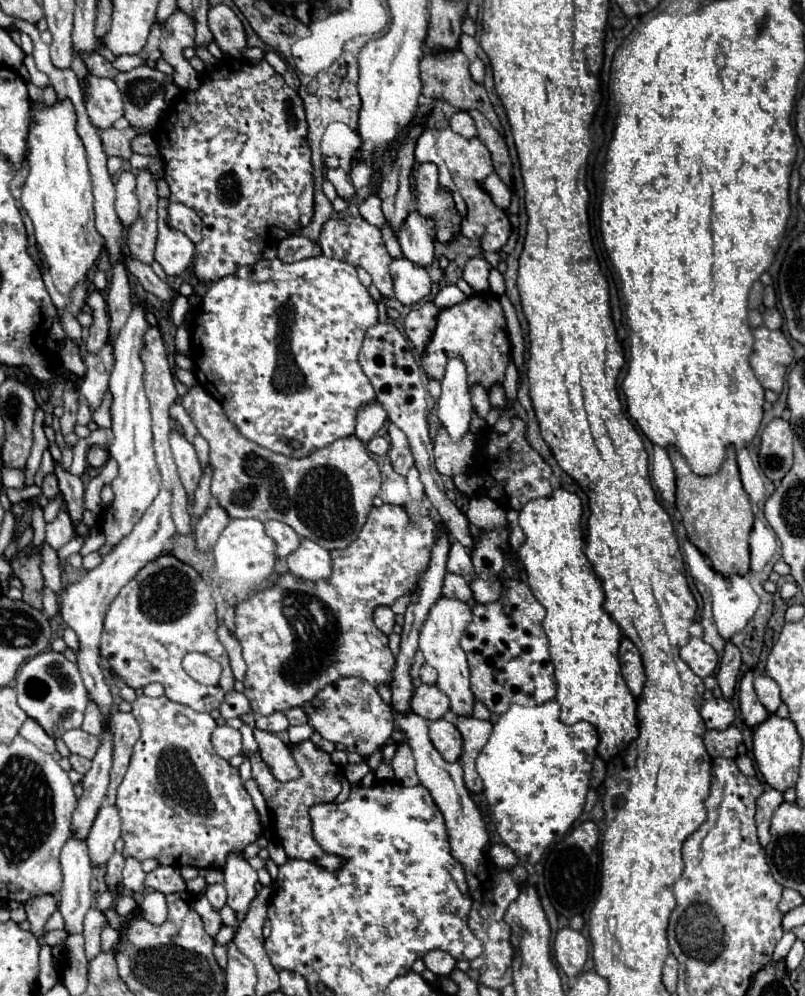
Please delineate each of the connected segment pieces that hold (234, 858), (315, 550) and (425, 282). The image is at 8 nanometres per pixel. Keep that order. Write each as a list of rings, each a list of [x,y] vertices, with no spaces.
[[[232,852],[228,854],[228,862],[224,866],[226,874],[226,890],[228,890],[228,906],[236,910],[236,918],[244,920],[250,902],[256,896],[256,870],[246,862],[244,852]]]
[[[302,538],[302,544],[296,552],[288,556],[288,568],[302,580],[324,580],[332,574],[332,560],[330,552],[324,550],[320,544]]]
[[[394,258],[390,264],[390,274],[394,280],[396,298],[406,306],[418,304],[424,296],[430,294],[428,270],[422,266],[416,266],[412,260]]]

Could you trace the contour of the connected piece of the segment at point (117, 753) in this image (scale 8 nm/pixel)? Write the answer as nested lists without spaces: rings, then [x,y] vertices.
[[[114,710],[112,712],[112,720],[110,720],[112,732],[114,732],[114,766],[112,766],[112,774],[110,774],[110,786],[108,786],[108,802],[114,804],[116,802],[116,790],[126,774],[128,762],[130,762],[130,754],[134,744],[140,738],[140,728],[136,718],[128,712],[120,712]]]

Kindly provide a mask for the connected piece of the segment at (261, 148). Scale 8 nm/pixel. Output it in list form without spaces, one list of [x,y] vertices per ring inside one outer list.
[[[246,60],[232,62],[228,66],[222,66],[220,70],[210,72],[210,78],[206,82],[202,82],[198,90],[188,92],[184,96],[184,100],[176,104],[174,112],[176,112],[174,126],[170,124],[171,128],[164,128],[158,134],[160,154],[165,162],[164,178],[170,186],[170,202],[180,202],[184,206],[194,208],[204,222],[202,242],[196,244],[196,254],[194,254],[194,264],[192,264],[194,274],[200,282],[214,282],[228,274],[234,274],[240,266],[256,264],[262,258],[262,252],[266,248],[266,238],[268,238],[270,228],[278,226],[278,228],[286,228],[288,232],[296,232],[298,226],[302,230],[310,224],[312,214],[314,214],[314,178],[312,178],[312,164],[310,164],[310,146],[306,142],[308,124],[306,124],[306,116],[304,116],[304,104],[302,104],[300,96],[292,88],[286,86],[284,78],[280,74],[276,74],[274,68],[266,60],[256,62],[256,64],[250,64]]]

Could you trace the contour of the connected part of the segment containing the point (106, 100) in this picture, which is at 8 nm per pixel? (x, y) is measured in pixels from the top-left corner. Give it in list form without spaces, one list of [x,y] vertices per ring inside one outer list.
[[[88,76],[88,80],[88,88],[84,90],[88,116],[96,128],[110,128],[124,114],[120,90],[110,78]]]

